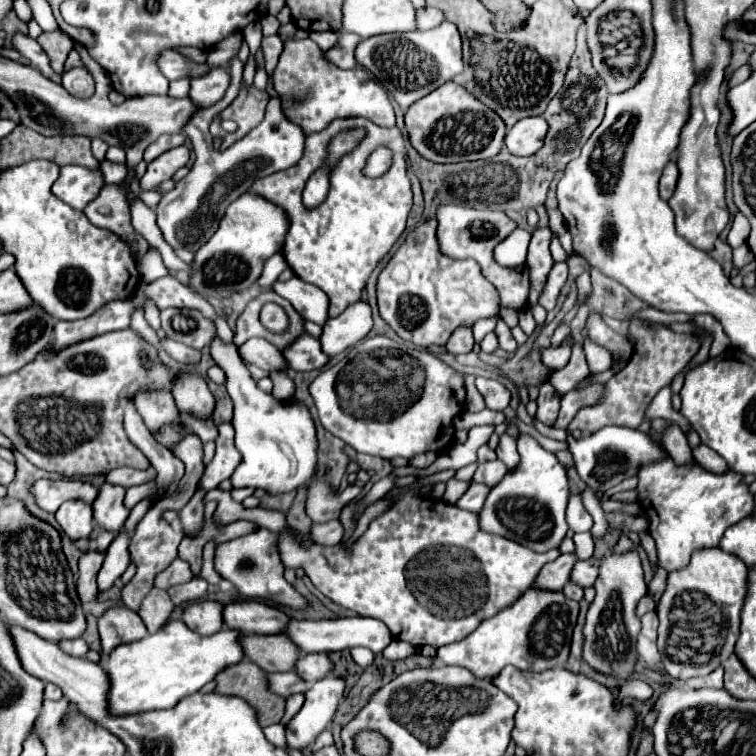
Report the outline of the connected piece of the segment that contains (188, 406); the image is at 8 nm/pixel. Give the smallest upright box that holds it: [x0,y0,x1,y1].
[172,373,214,421]

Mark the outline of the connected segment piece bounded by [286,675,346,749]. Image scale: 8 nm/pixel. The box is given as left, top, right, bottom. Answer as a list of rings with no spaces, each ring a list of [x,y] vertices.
[[[328,675],[326,679],[316,681],[306,691],[304,707],[294,715],[294,719],[286,725],[288,747],[304,749],[330,725],[338,701],[344,695],[346,681],[342,677]]]

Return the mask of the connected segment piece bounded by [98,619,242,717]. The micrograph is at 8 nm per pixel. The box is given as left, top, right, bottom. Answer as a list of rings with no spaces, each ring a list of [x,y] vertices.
[[[180,619],[178,621],[168,621],[158,633],[146,635],[140,641],[118,645],[106,661],[100,661],[98,665],[106,671],[110,687],[108,687],[108,711],[110,715],[134,715],[140,711],[152,711],[152,709],[168,709],[174,707],[180,699],[196,693],[200,687],[204,687],[208,681],[216,677],[218,671],[222,671],[228,665],[236,665],[242,659],[242,649],[238,643],[240,633],[222,629],[216,635],[202,637],[194,631],[190,631]]]

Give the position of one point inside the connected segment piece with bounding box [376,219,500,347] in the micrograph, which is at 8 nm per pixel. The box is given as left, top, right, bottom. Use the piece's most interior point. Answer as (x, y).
(422, 295)

